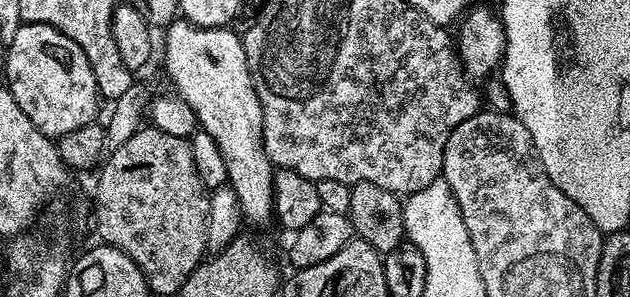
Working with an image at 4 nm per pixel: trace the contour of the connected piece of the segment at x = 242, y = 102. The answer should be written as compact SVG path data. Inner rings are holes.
M176 21L166 28L167 52L163 59L167 62L167 75L175 82L174 90L193 109L199 118L199 127L213 141L217 141L217 149L221 149L221 157L225 157L227 183L237 193L239 212L244 220L250 223L271 223L275 206L273 205L273 181L276 168L265 153L263 140L263 110L261 101L255 92L255 86L249 73L249 65L245 57L242 38L234 35L227 27L198 27L186 21Z

